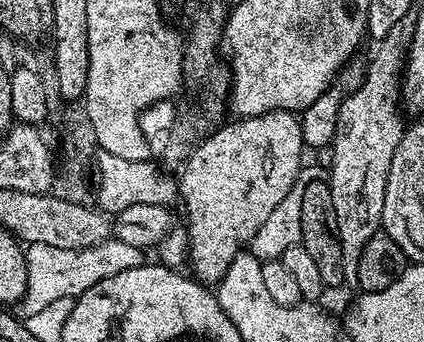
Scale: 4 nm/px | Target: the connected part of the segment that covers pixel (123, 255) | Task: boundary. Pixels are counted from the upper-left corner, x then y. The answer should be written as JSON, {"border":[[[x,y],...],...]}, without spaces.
{"border":[[[109,238],[95,246],[80,250],[61,249],[56,245],[34,242],[25,248],[26,268],[28,269],[28,285],[25,287],[25,297],[20,301],[21,314],[32,316],[38,310],[43,310],[50,302],[63,297],[78,298],[84,292],[100,282],[124,272],[145,266],[145,250],[141,247],[125,244],[116,238]]]}

